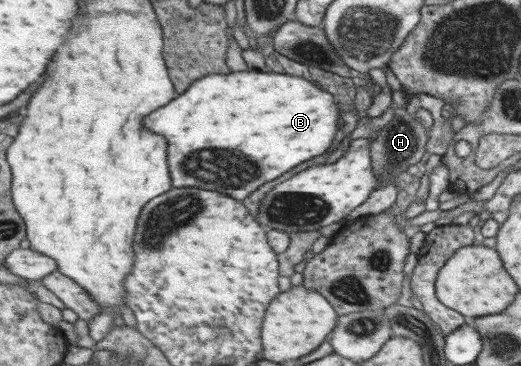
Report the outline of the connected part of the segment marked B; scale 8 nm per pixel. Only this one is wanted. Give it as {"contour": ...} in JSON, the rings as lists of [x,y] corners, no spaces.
{"contour":[[[248,69],[248,71],[233,73],[233,75],[212,74],[205,76],[205,79],[199,79],[197,83],[193,83],[189,87],[187,93],[183,93],[179,99],[169,103],[169,107],[163,107],[161,111],[157,111],[157,115],[149,115],[145,119],[144,127],[153,133],[165,135],[165,139],[169,143],[169,165],[173,171],[173,185],[175,187],[199,187],[199,189],[221,191],[227,195],[233,195],[235,199],[247,199],[263,183],[269,183],[269,181],[281,177],[283,173],[291,171],[293,167],[297,167],[313,157],[323,155],[335,141],[335,123],[337,123],[337,131],[339,131],[339,115],[341,115],[339,105],[333,99],[333,95],[325,93],[323,89],[313,85],[311,81],[307,81],[303,77],[293,77],[293,75],[277,75],[277,72],[259,73],[257,70]]]}

